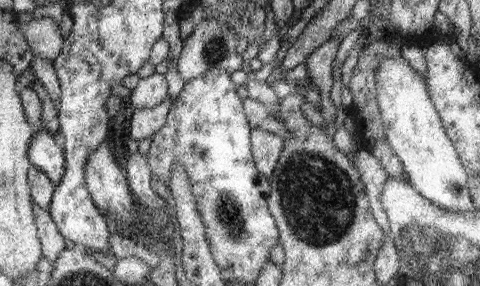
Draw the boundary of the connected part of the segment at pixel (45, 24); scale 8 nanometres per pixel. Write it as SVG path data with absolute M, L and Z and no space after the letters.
M42 17L26 23L18 21L18 26L22 26L22 31L26 39L29 40L34 54L52 60L60 55L64 38L60 34L60 27L54 19Z

